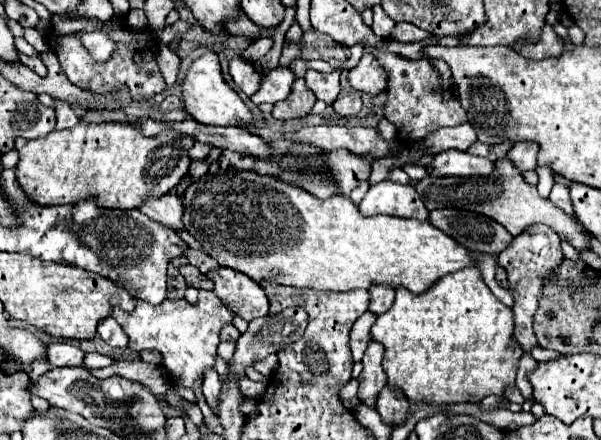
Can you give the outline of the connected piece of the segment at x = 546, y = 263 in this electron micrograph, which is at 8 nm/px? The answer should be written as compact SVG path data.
M544 224L528 226L524 232L512 238L510 246L504 252L498 254L498 264L508 274L510 292L516 302L512 308L514 310L514 338L526 352L530 352L530 348L538 344L532 332L532 316L536 314L536 306L538 306L538 298L542 290L542 278L544 274L550 274L550 270L556 268L556 264L560 264L562 260L564 260L564 254L560 250L560 238L554 230L550 230Z

